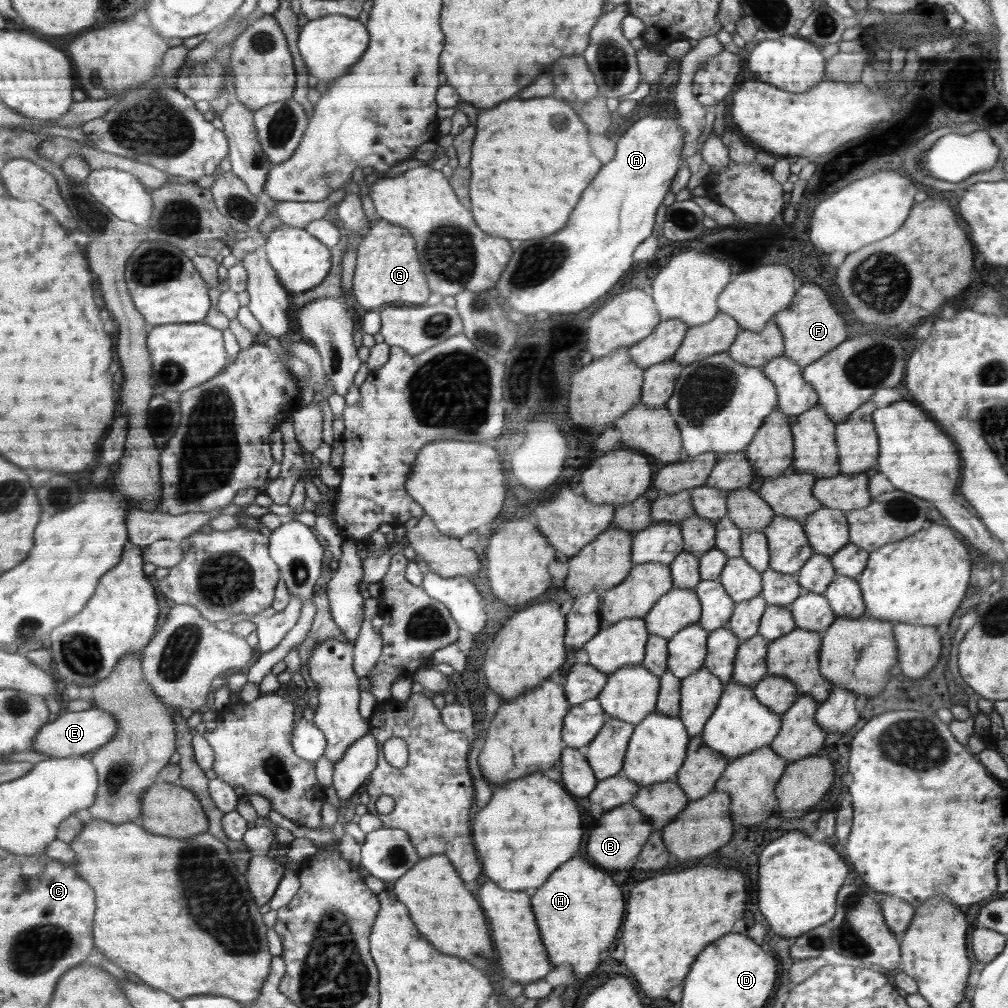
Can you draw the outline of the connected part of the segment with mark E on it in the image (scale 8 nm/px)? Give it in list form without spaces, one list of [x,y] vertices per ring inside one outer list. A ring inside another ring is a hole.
[[[98,708],[84,710],[84,712],[63,711],[60,716],[44,727],[34,738],[29,750],[41,752],[50,757],[66,758],[84,755],[87,752],[94,752],[103,747],[106,743],[115,738],[119,730],[119,722],[112,714],[106,713]]]

